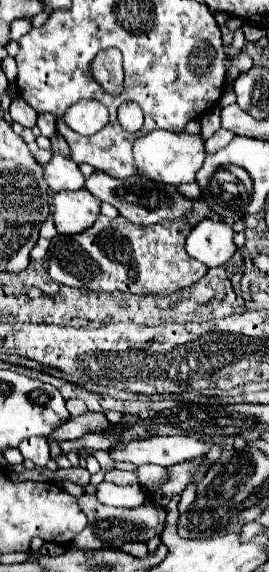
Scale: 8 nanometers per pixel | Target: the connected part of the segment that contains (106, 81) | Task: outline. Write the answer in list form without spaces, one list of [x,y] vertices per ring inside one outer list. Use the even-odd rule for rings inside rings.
[[[117,48],[101,51],[92,61],[92,77],[106,93],[120,93],[124,83],[122,53]]]

